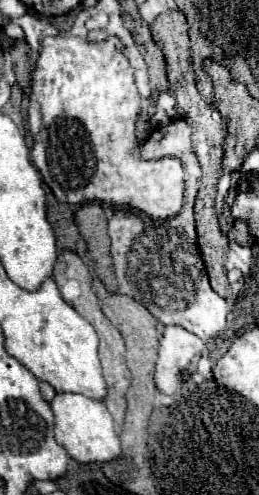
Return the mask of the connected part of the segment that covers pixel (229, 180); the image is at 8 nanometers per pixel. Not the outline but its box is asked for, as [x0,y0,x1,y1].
[216,165,242,222]

